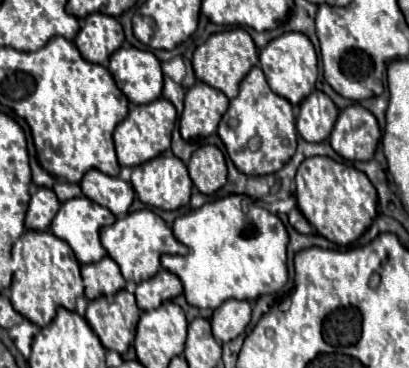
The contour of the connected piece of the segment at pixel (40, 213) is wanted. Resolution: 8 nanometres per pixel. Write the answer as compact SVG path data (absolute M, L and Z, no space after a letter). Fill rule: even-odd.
M39 188L29 202L29 210L25 218L27 230L49 230L57 210L59 210L59 200L55 192L47 188Z

